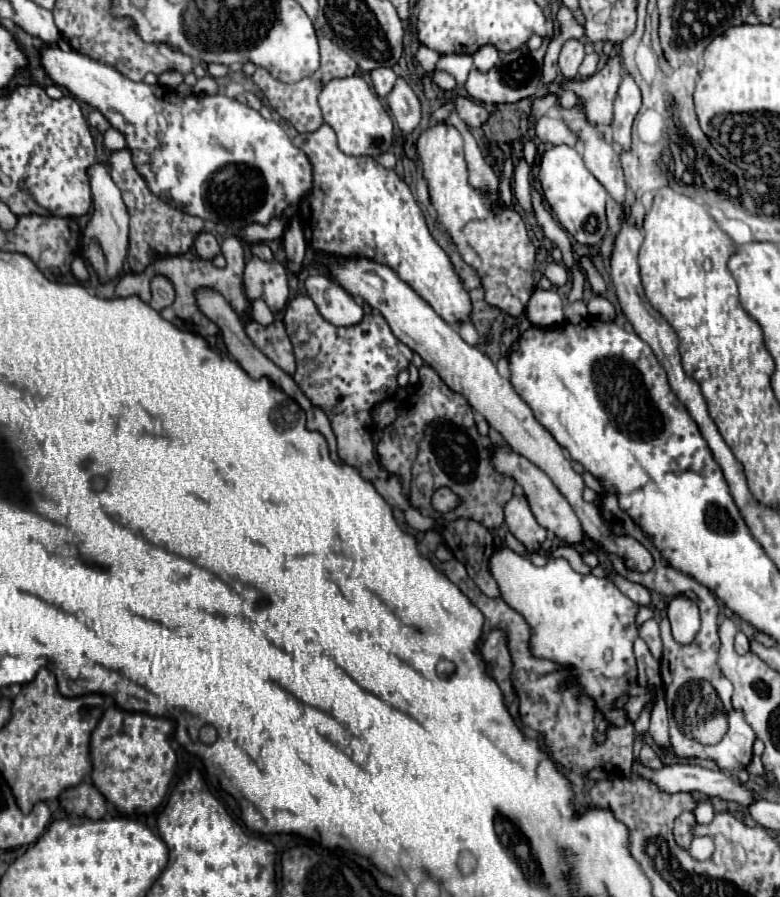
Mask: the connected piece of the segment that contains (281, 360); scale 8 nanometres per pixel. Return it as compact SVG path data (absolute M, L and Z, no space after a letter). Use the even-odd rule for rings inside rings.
M249 320L243 324L247 336L255 342L255 346L263 348L263 354L271 358L283 372L293 374L295 370L295 358L293 358L293 346L289 342L289 336L285 334L285 326L281 320L275 320L269 326L261 326L255 320Z

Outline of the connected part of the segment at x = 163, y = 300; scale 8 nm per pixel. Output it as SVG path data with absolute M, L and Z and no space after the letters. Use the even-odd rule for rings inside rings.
M155 276L151 280L151 292L153 292L153 300L157 300L157 308L153 306L153 310L163 310L167 306L173 304L173 284L165 278L165 276ZM155 292L157 292L157 298L155 298Z

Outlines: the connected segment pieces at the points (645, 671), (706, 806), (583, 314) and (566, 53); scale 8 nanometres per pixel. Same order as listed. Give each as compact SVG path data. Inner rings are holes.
M637 638L637 642L635 642L635 656L637 656L637 668L639 668L639 684L659 686L661 684L659 660L655 660L649 654L649 650L641 638Z
M700 802L692 813L700 824L708 824L715 817L715 810L712 804L707 802Z
M583 300L571 302L565 306L565 320L571 324L579 324L583 318L587 318L587 306Z
M567 40L559 54L559 68L565 78L577 78L577 70L583 62L583 44L579 40Z

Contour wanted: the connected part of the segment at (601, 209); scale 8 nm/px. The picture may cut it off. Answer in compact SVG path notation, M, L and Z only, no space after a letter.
M553 146L541 156L539 166L539 182L543 188L543 196L549 202L551 210L555 212L557 220L563 228L579 242L579 244L599 244L607 232L607 218L605 218L605 204L607 204L607 190L601 182L585 168L581 154L571 146Z

